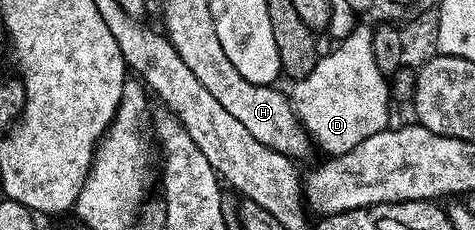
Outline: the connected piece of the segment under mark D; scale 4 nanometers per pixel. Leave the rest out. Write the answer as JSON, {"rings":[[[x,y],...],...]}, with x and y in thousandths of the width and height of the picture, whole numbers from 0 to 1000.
{"rings":[[[754,100],[726,174],[707,196],[703,226],[686,243],[682,230],[669,257],[655,322],[615,370],[617,491],[651,578],[653,613],[695,683],[731,670],[768,600],[821,552],[821,361],[813,317],[789,287],[789,235],[781,235],[783,161],[785,122]]]}

